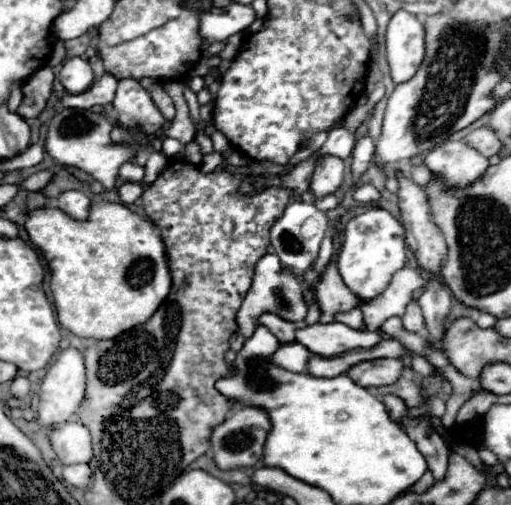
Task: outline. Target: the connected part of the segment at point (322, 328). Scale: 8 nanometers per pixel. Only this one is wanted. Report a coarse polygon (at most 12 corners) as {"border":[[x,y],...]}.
{"border":[[338,321],[296,329],[296,341],[322,357],[374,347],[380,331]]}

